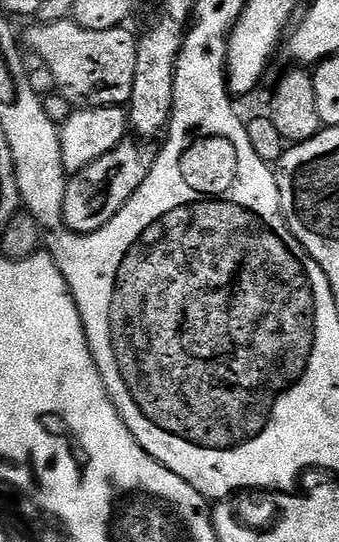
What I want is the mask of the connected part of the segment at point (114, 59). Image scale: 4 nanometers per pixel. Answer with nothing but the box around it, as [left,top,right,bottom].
[22,18,139,108]

